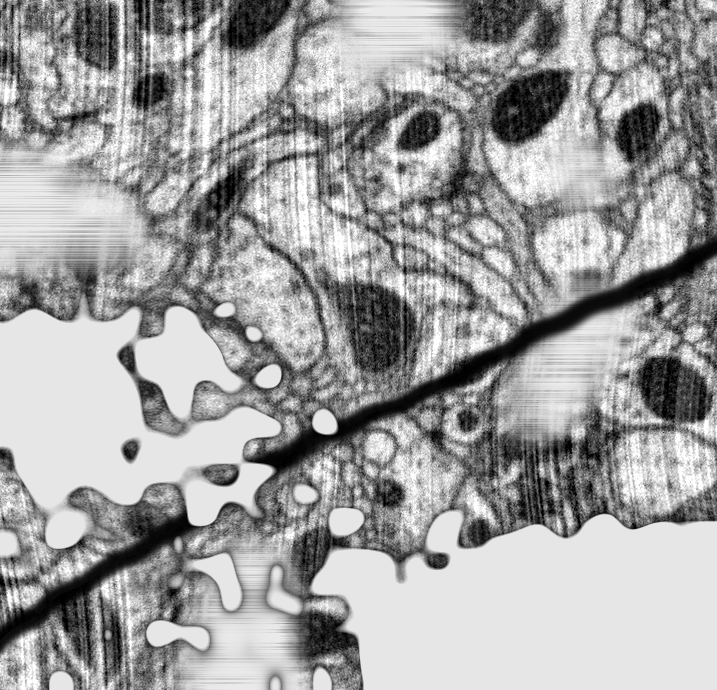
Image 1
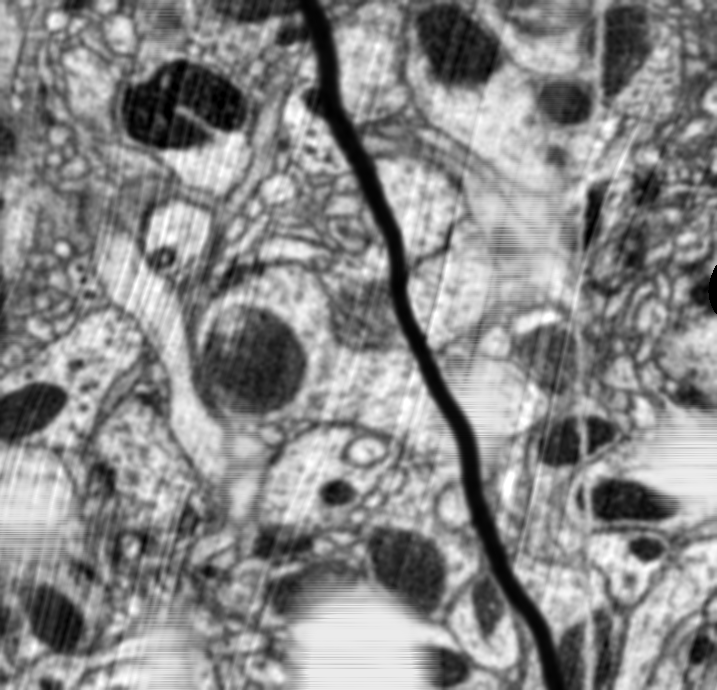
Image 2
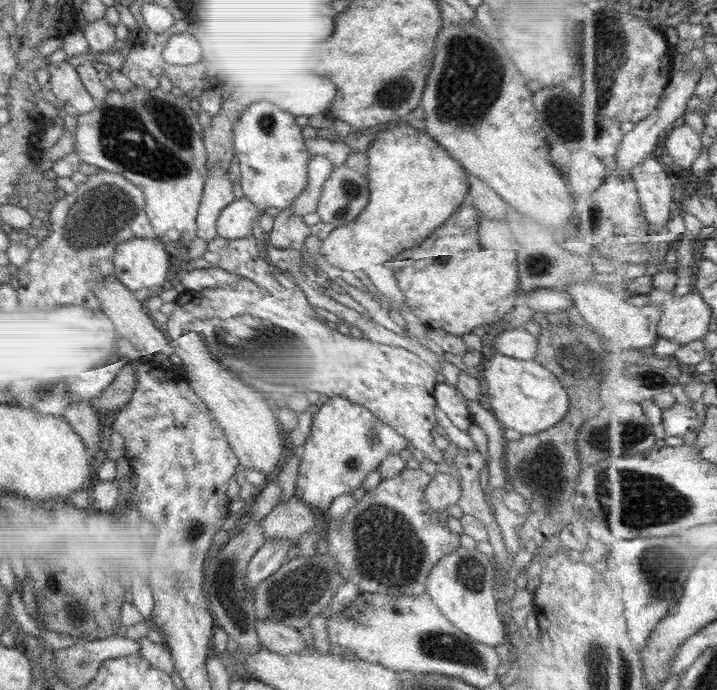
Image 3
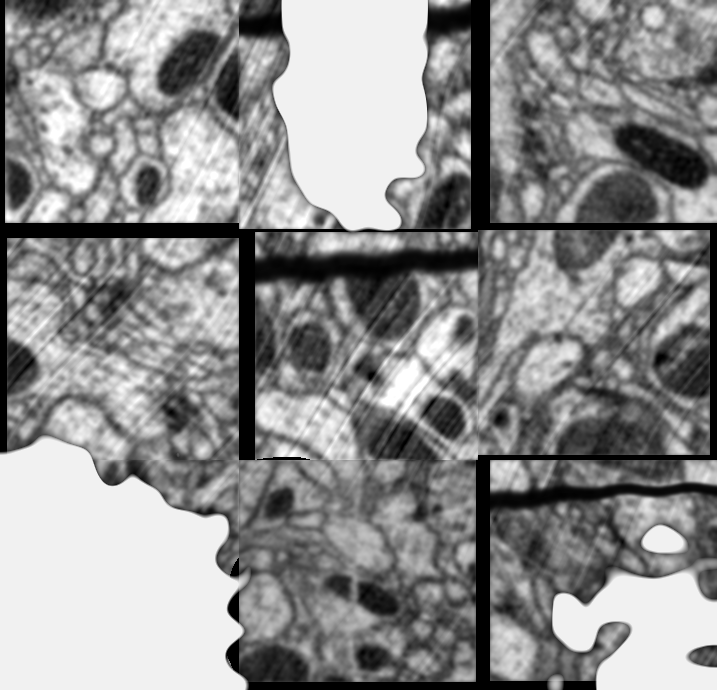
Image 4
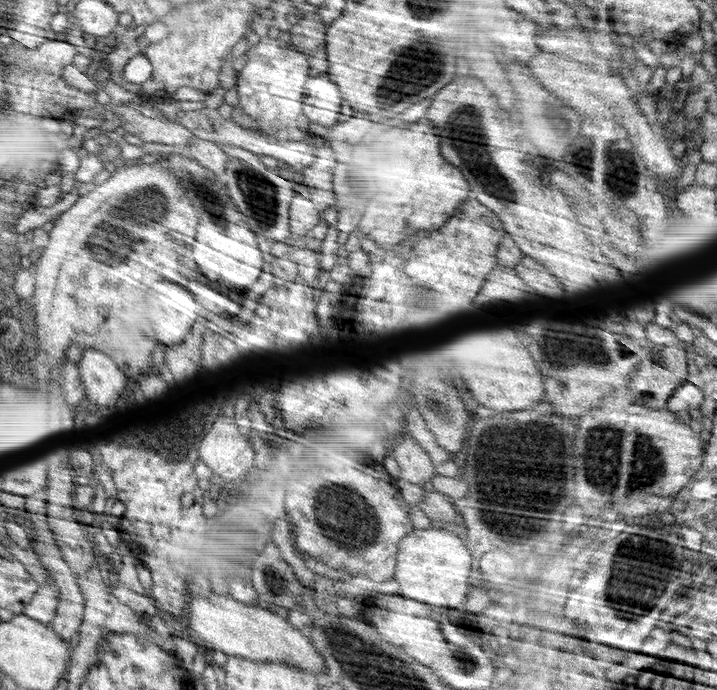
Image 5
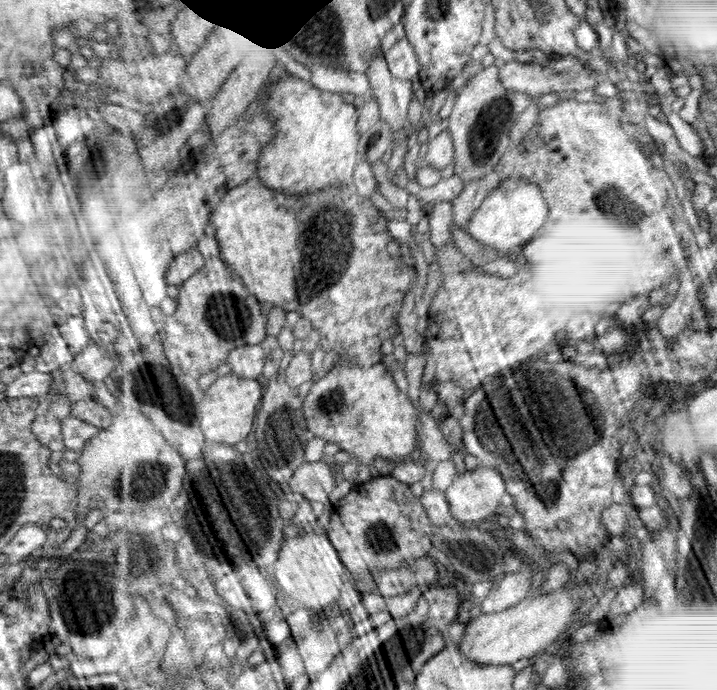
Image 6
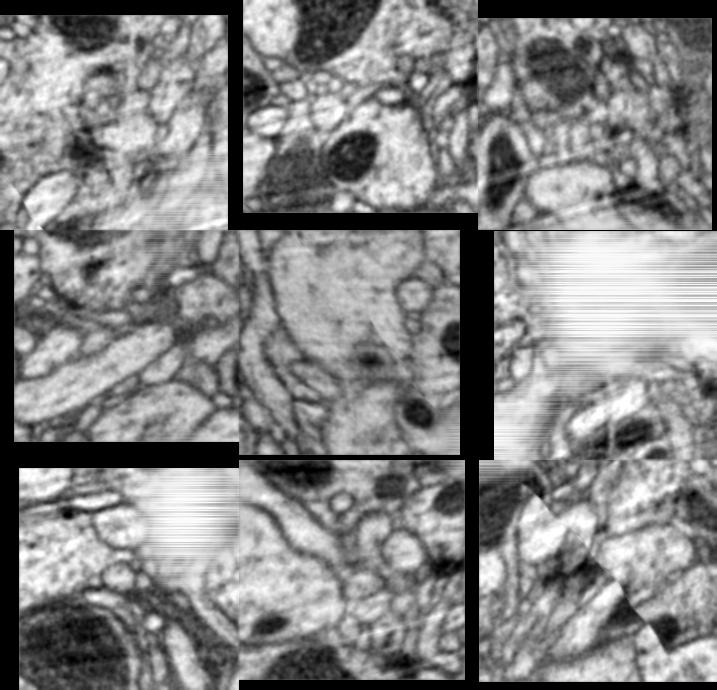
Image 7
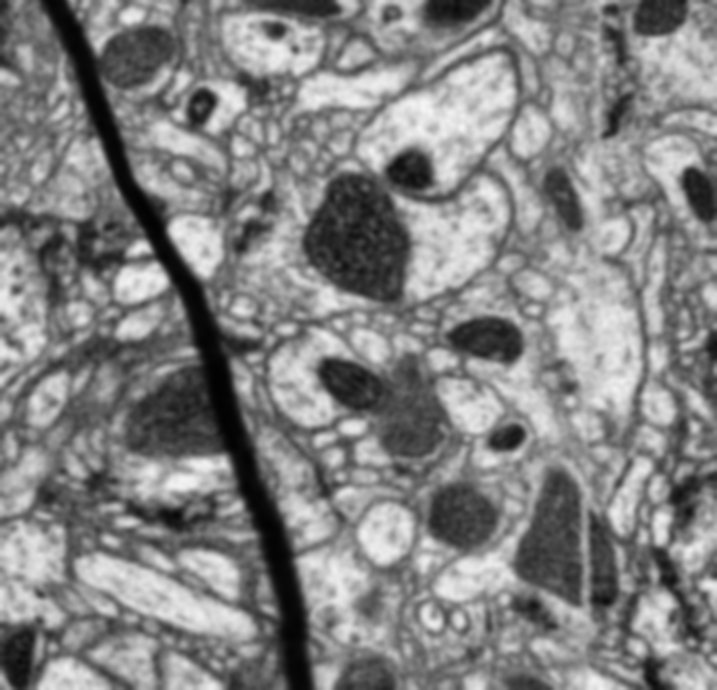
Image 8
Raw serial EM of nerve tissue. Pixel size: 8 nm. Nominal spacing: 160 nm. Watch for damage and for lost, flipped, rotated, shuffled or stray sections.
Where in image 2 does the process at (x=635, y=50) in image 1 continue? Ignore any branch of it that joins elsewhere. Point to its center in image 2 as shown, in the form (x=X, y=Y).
(x=119, y=34)

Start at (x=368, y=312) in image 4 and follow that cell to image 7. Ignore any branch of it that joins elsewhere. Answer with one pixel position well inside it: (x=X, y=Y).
(x=653, y=473)

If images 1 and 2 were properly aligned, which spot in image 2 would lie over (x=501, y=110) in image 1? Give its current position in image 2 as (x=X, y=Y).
(x=239, y=95)

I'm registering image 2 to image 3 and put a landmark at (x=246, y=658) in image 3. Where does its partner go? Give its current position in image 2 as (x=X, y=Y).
(x=253, y=632)

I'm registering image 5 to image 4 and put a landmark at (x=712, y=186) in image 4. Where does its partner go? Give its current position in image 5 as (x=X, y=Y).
(x=241, y=220)

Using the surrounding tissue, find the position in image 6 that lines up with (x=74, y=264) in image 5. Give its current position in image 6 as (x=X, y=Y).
(x=662, y=232)

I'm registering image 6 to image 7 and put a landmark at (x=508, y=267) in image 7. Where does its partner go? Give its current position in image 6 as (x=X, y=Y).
(x=36, y=472)

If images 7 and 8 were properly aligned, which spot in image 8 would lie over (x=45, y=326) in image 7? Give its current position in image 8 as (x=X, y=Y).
(x=240, y=550)

